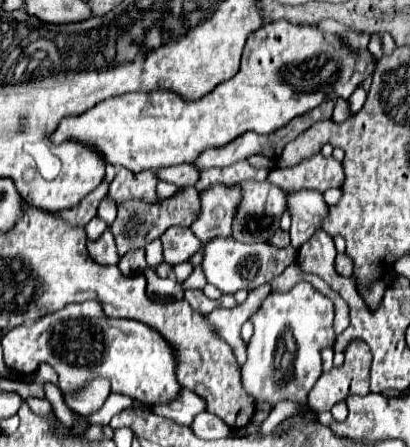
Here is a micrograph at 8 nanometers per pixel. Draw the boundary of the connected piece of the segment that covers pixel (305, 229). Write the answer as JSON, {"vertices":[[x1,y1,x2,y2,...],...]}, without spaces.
{"vertices":[[295,191,287,193,287,211,291,213,291,247,299,249,311,233,315,233,327,215,327,205,321,193,315,191]]}

